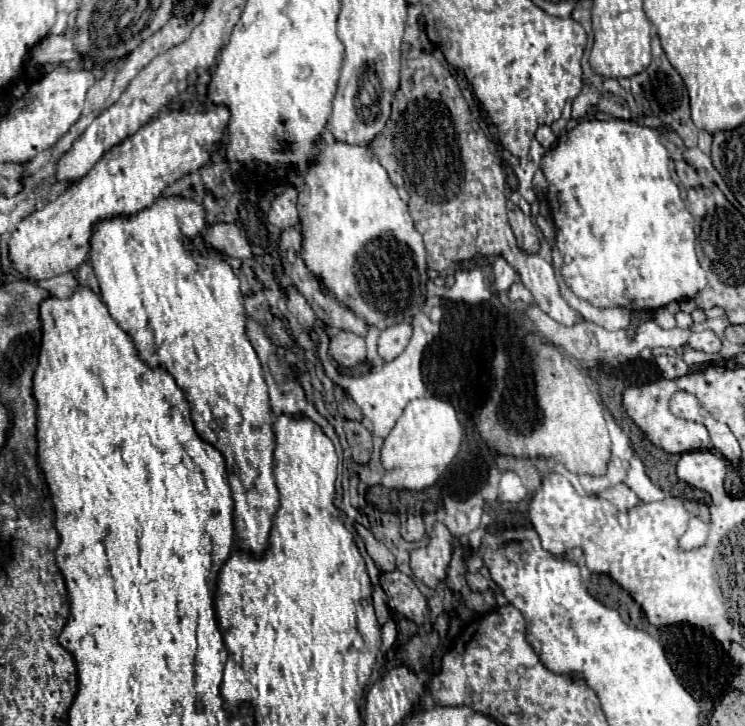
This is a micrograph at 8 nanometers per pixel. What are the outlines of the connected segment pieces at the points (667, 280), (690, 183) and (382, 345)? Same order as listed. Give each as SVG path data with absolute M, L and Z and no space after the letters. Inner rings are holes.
M584 120L580 122L576 128L568 130L566 134L562 134L556 142L554 148L550 148L540 162L540 168L544 172L544 178L548 182L548 204L550 204L550 212L558 230L558 250L562 252L564 260L562 260L562 278L568 284L568 288L582 300L586 300L592 306L600 306L600 308L612 308L612 306L622 306L628 310L656 310L656 308L664 308L670 302L680 302L682 298L688 300L694 294L698 294L704 286L706 286L706 276L704 270L698 264L696 258L696 234L694 234L694 220L692 214L688 212L684 200L680 198L680 190L678 184L672 180L670 174L670 156L662 144L662 138L656 130L652 128L644 128L636 122L630 120Z
M676 160L676 174L678 174L680 182L682 182L686 188L696 188L696 186L700 186L698 174L696 174L696 170L694 170L688 162Z
M402 322L402 324L396 324L396 326L390 326L390 328L382 330L380 338L378 338L380 358L386 360L386 362L394 360L406 348L406 344L410 340L410 334L412 334L410 322Z

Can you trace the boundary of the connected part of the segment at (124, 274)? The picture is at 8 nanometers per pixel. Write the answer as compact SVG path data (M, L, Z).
M180 196L158 198L152 208L142 210L136 216L98 222L92 236L90 258L110 316L124 332L128 332L128 336L132 336L136 352L146 366L164 366L174 376L190 404L196 432L224 456L234 498L238 546L246 554L260 558L268 548L272 518L280 506L274 482L274 418L260 360L246 338L240 282L220 256L216 264L214 258L200 258L192 248L192 240L204 224L204 208L200 204Z

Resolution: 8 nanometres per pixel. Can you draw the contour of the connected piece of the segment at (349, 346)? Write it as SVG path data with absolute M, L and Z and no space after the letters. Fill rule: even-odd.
M340 330L336 336L330 334L328 352L342 366L354 366L354 364L366 360L364 338L362 336L356 336L354 332Z

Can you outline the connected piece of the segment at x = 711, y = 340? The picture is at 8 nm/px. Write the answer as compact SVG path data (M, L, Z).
M712 330L692 332L688 338L688 346L700 352L718 352L720 350L720 338Z

